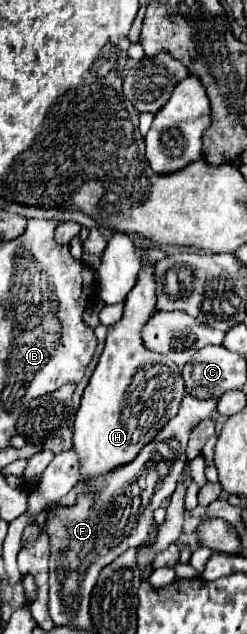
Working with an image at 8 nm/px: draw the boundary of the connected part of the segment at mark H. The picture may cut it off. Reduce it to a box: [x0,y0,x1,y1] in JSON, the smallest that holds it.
[73,264,185,482]

